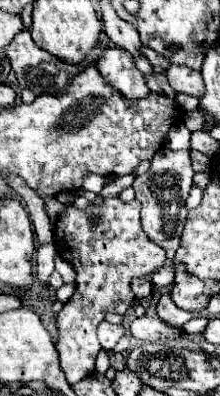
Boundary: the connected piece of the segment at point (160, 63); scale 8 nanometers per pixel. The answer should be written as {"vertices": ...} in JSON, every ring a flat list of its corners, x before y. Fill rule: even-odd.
{"vertices":[[142,46,142,56,144,56,154,68,158,68,158,70,166,70,166,68,170,66,170,62,168,62,164,56,156,54,154,50,150,50,150,48,146,48,146,46]]}

